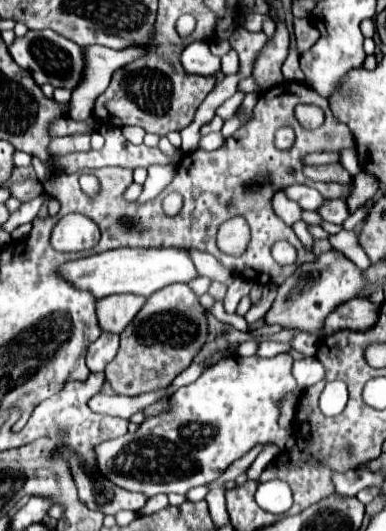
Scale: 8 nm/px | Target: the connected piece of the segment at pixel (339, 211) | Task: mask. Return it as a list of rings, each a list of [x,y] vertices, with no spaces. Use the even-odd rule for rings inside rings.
[[[327,200],[327,202],[319,208],[319,214],[321,214],[321,218],[327,220],[327,222],[343,224],[351,212],[349,212],[349,208],[347,208],[345,202],[341,202],[341,200]]]

